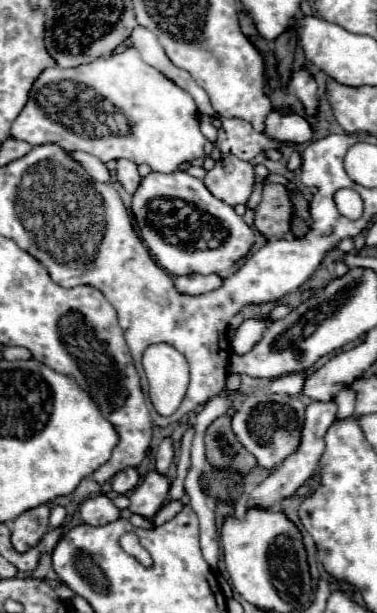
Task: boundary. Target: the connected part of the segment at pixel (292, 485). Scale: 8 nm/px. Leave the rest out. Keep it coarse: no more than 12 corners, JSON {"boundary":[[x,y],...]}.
{"boundary":[[310,403],[298,447],[248,495],[278,507],[318,467],[336,403]]}

